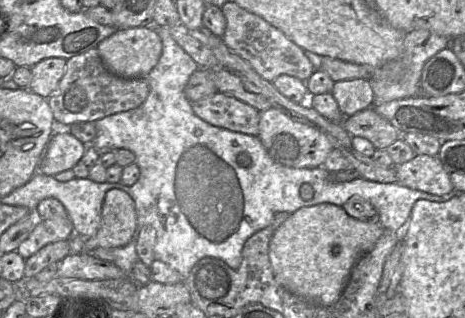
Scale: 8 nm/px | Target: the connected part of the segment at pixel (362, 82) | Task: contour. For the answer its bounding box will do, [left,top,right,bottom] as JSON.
[331,79,374,117]

